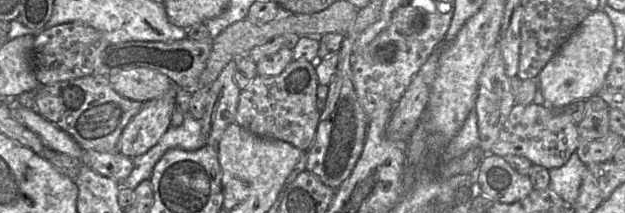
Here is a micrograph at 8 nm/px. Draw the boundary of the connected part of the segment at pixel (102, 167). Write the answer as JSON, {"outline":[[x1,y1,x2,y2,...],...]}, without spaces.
{"outline":[[84,150,82,163,101,176,112,179,121,184,131,174,132,159,119,152,99,153,94,150]]}

